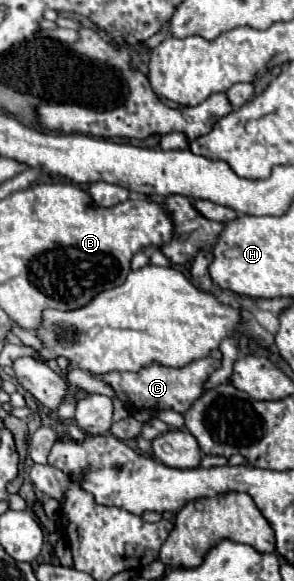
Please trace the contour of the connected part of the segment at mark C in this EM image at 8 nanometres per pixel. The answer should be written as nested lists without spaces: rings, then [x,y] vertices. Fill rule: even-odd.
[[[201,358],[191,362],[185,368],[165,368],[159,364],[151,364],[139,372],[109,372],[109,374],[101,374],[95,376],[99,380],[103,380],[105,384],[109,384],[115,392],[115,396],[131,406],[131,408],[145,408],[145,410],[175,410],[185,414],[193,402],[197,400],[197,396],[201,396],[203,392],[203,384],[209,378],[211,372],[215,372],[221,366],[221,360],[215,358]]]

